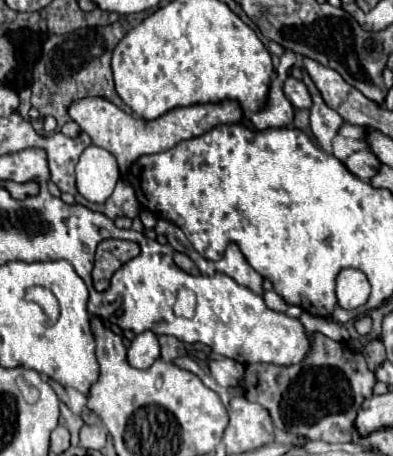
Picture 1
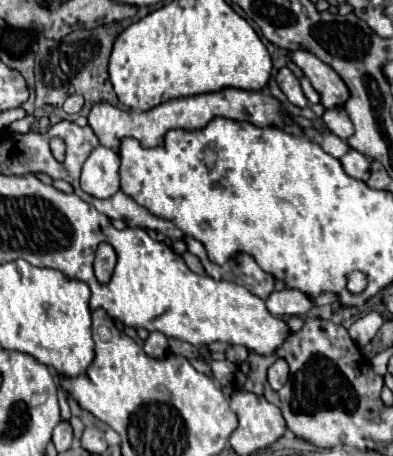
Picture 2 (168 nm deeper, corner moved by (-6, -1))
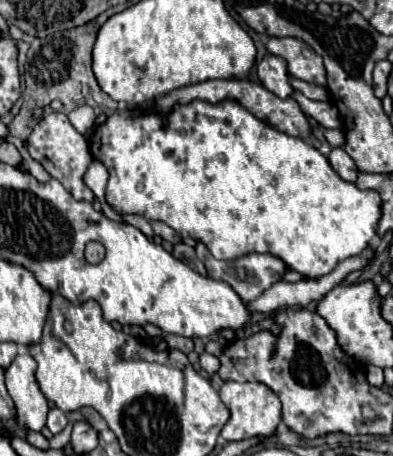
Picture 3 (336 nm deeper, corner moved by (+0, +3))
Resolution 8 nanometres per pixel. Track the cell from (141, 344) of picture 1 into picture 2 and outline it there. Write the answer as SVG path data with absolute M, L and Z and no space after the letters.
M151 332L143 344L143 350L151 358L165 358L167 356L167 336L161 332Z

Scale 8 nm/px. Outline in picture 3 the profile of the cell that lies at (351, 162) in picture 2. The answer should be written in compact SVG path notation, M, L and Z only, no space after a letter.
M333 148L331 150L331 154L327 156L327 160L329 160L329 164L331 164L331 168L343 178L343 180L347 180L347 182L355 182L357 180L357 166L355 166L355 162L351 160L351 156L343 150L343 148Z

